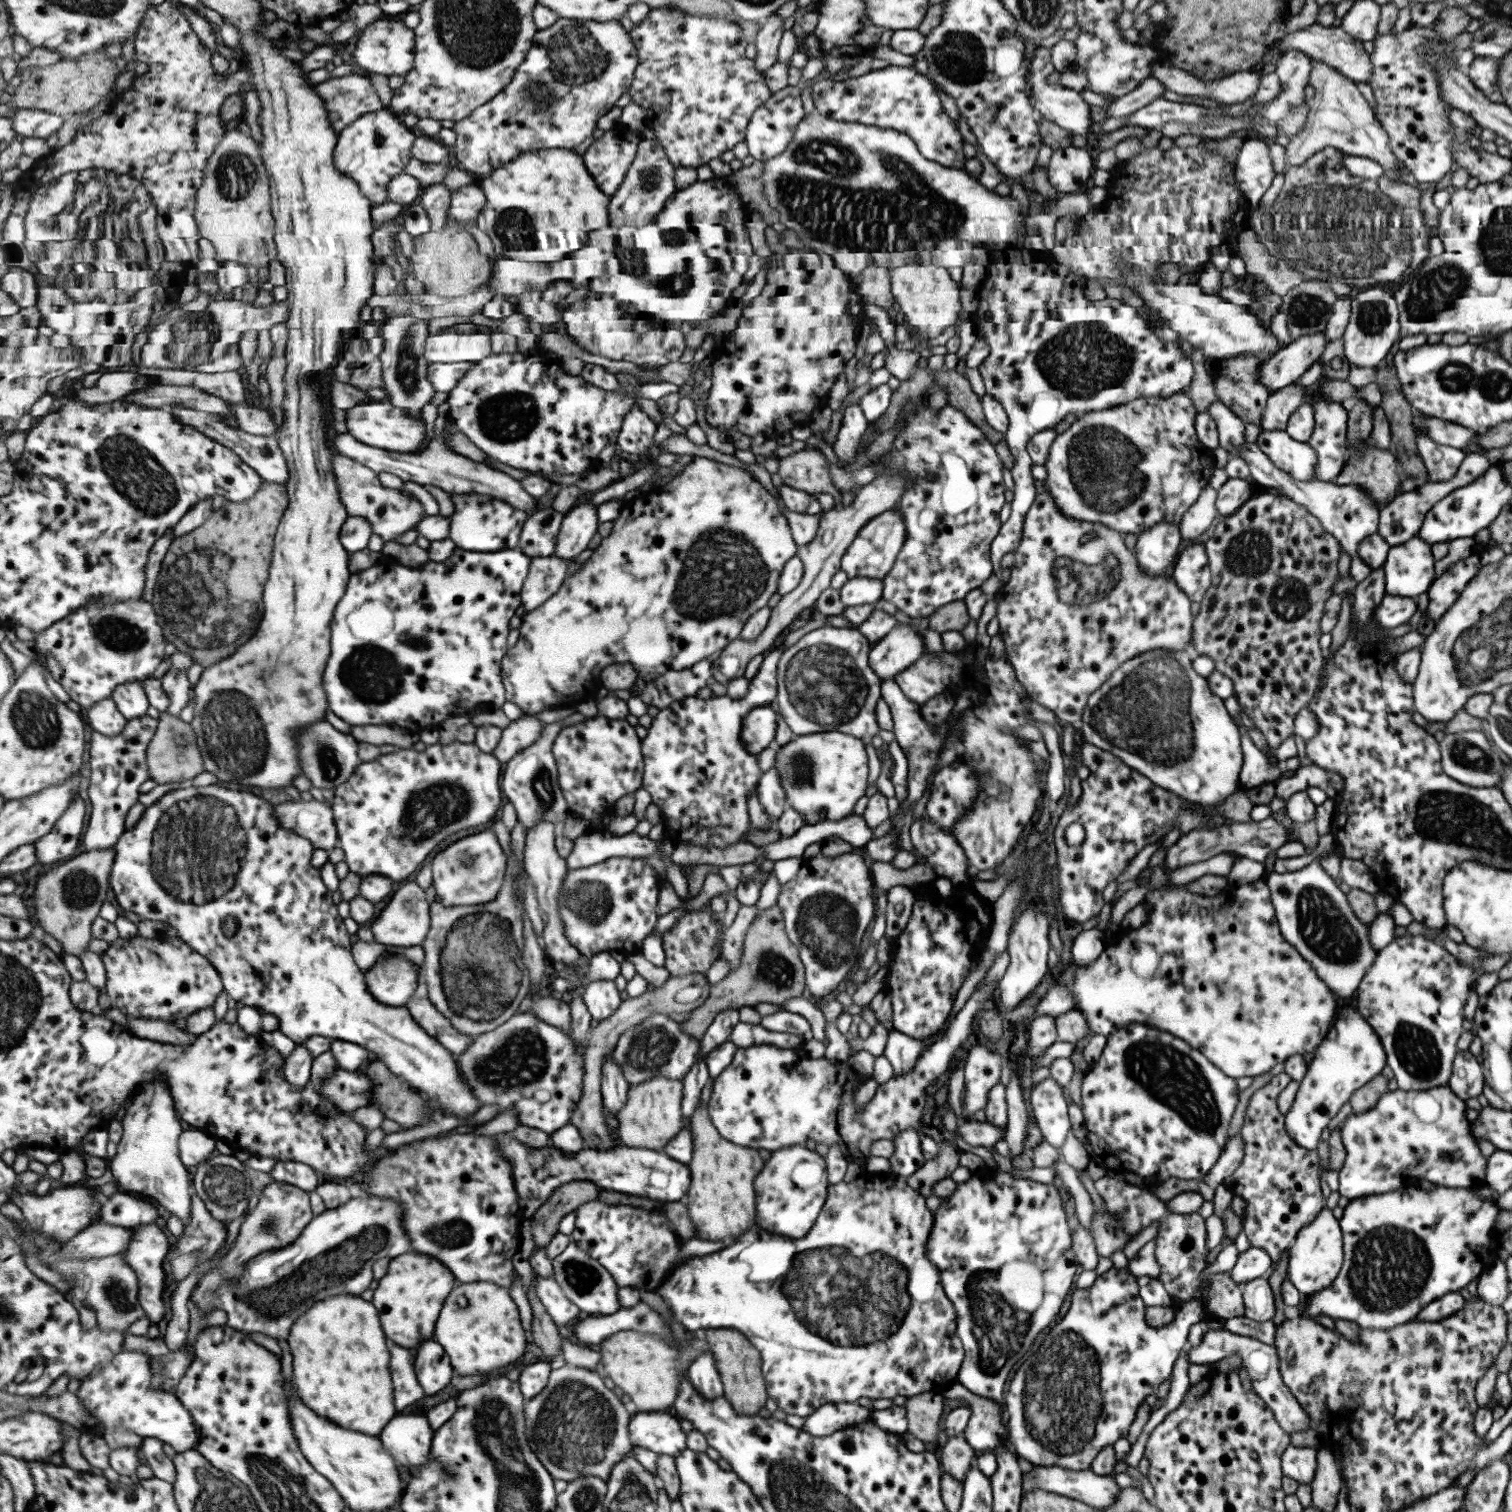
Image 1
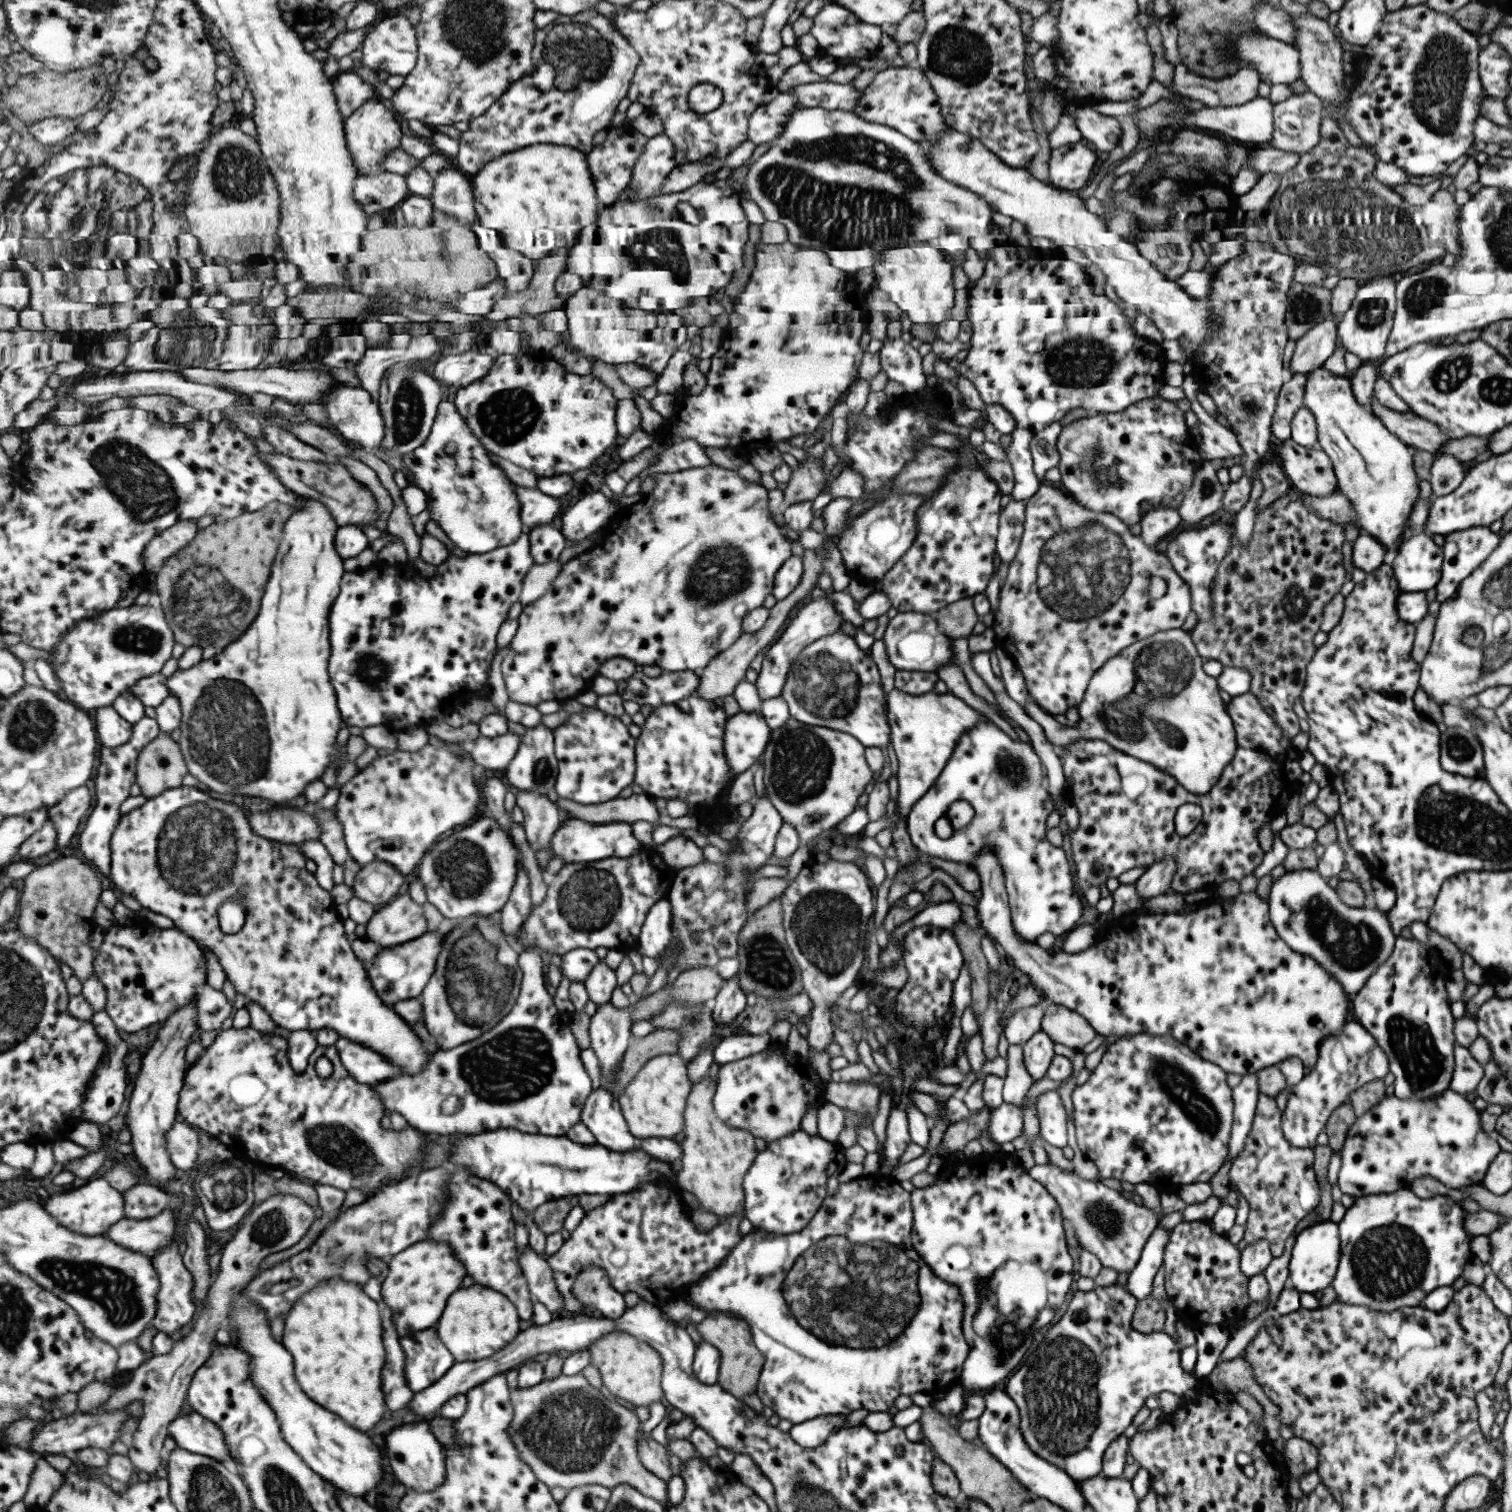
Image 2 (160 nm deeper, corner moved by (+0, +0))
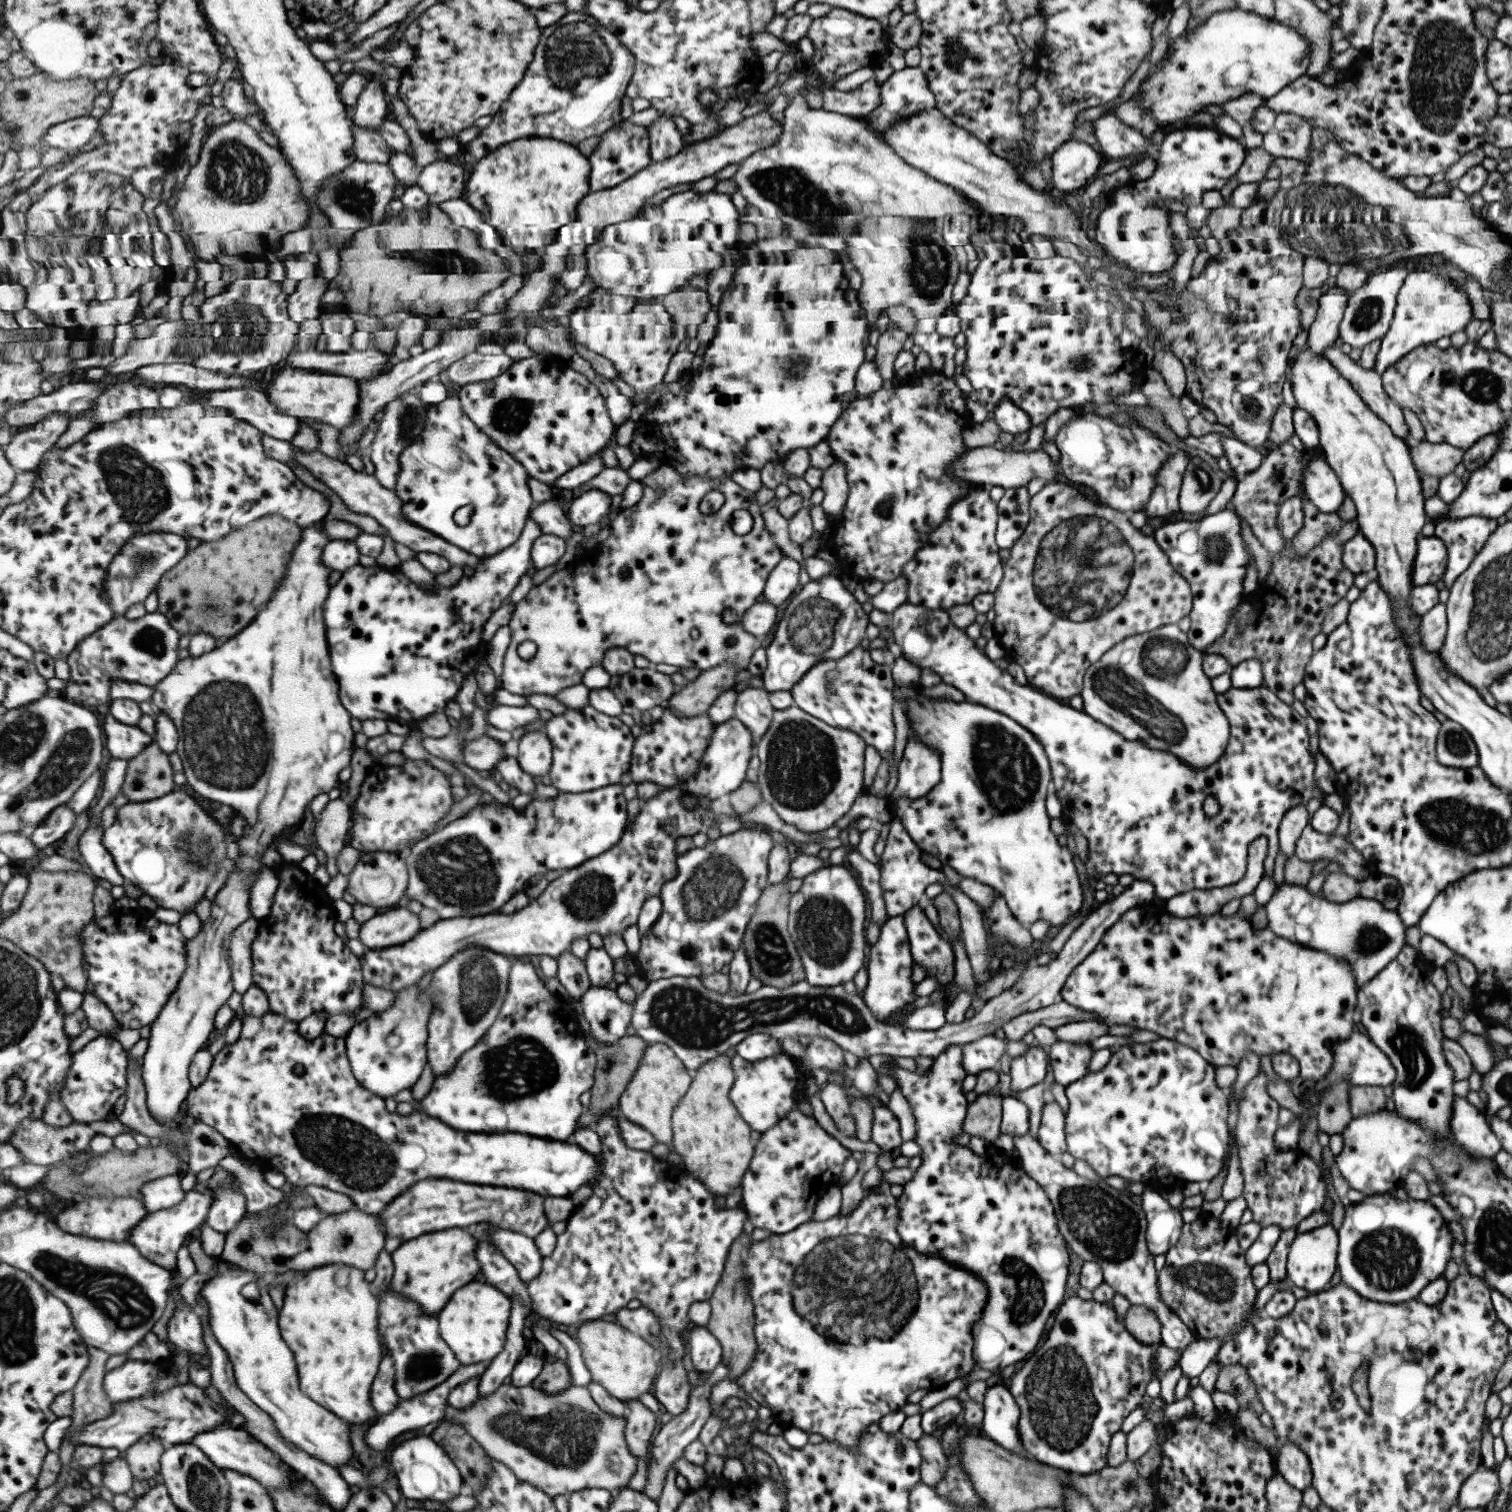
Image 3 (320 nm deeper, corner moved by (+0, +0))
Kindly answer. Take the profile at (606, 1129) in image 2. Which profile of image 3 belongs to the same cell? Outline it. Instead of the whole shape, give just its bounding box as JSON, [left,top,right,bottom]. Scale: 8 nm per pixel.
[528,1108,748,1417]

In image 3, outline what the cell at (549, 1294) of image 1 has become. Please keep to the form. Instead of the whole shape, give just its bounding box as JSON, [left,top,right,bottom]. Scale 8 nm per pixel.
[493,1227,544,1283]

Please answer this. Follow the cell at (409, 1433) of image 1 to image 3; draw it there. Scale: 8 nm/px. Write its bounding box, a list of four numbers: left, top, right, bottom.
[391,1433,464,1503]

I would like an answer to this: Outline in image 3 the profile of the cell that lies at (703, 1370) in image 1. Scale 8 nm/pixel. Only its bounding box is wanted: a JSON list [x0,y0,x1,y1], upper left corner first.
[690,1327,721,1374]

